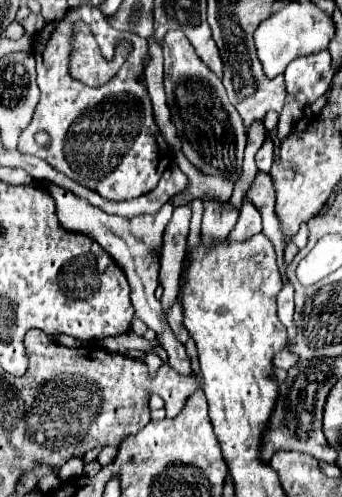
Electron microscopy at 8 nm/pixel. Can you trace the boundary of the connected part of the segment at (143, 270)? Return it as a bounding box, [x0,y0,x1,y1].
[37,181,191,375]

